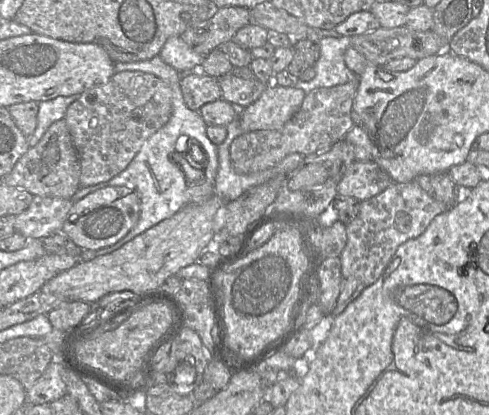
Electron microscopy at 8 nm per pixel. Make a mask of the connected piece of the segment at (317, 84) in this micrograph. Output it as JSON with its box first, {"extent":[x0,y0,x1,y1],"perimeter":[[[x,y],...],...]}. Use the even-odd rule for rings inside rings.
{"extent":[294,37,356,94],"perimeter":[[[322,37],[317,39],[317,43],[319,58],[314,65],[315,77],[308,82],[295,80],[294,87],[302,89],[307,94],[317,88],[342,85],[356,78],[344,59],[346,50],[351,47],[351,37]]]}

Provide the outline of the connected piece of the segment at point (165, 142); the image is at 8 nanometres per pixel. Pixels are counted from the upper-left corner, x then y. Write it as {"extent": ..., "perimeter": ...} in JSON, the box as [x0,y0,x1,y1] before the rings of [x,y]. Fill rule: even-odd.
{"extent":[70,55,219,260],"perimeter":[[[160,55],[139,62],[115,63],[114,69],[115,73],[122,71],[150,73],[167,83],[172,89],[172,114],[168,122],[143,143],[141,149],[125,170],[109,181],[80,187],[70,199],[74,204],[86,195],[108,186],[127,186],[135,190],[140,198],[139,220],[129,233],[113,245],[98,250],[83,250],[81,260],[90,260],[97,256],[111,253],[162,220],[170,218],[188,203],[203,201],[213,196],[214,184],[219,168],[218,146],[209,140],[206,134],[207,124],[200,113],[192,111],[186,106],[180,87],[182,75],[178,71],[166,64]],[[181,136],[188,136],[192,144],[192,155],[190,159],[187,159],[188,162],[194,167],[204,169],[203,178],[199,178],[198,181],[188,181],[181,167],[172,160],[172,154],[176,152],[176,144]]]}

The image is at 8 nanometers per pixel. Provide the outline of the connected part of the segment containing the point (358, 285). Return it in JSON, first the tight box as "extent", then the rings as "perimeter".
{"extent":[330,181,452,317],"perimeter":[[[416,181],[395,183],[378,195],[361,201],[356,217],[346,225],[347,243],[341,252],[341,288],[336,306],[330,317],[336,317],[344,311],[347,305],[355,300],[361,292],[372,285],[382,275],[397,248],[410,239],[419,237],[425,232],[433,218],[446,212],[452,205],[434,200],[421,188]]]}

